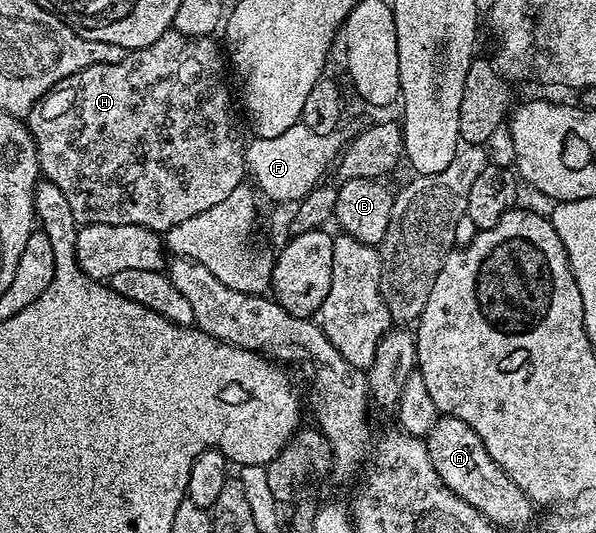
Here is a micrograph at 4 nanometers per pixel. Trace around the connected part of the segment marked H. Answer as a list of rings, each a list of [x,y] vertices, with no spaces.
[[[165,31],[156,41],[152,41],[152,45],[141,47],[139,51],[129,52],[120,61],[115,63],[101,63],[100,65],[92,65],[88,69],[80,69],[80,73],[72,73],[72,77],[68,77],[64,81],[60,81],[53,89],[46,92],[42,96],[40,102],[31,109],[28,116],[28,126],[34,137],[34,144],[38,149],[38,164],[43,176],[49,182],[56,185],[56,189],[60,189],[60,193],[64,193],[64,207],[69,211],[75,224],[85,225],[88,223],[103,223],[104,225],[140,225],[147,227],[159,233],[171,231],[176,225],[180,225],[180,221],[188,221],[188,217],[196,217],[196,213],[204,213],[204,209],[212,209],[212,205],[220,205],[220,201],[224,201],[224,197],[228,197],[228,193],[232,193],[232,189],[243,186],[244,180],[247,178],[246,169],[246,148],[247,144],[242,143],[242,131],[238,128],[238,119],[234,116],[234,103],[230,100],[230,87],[226,84],[226,71],[228,75],[228,67],[224,62],[224,51],[221,46],[214,44],[215,40],[210,37],[191,37],[189,35],[181,35],[179,31]]]

